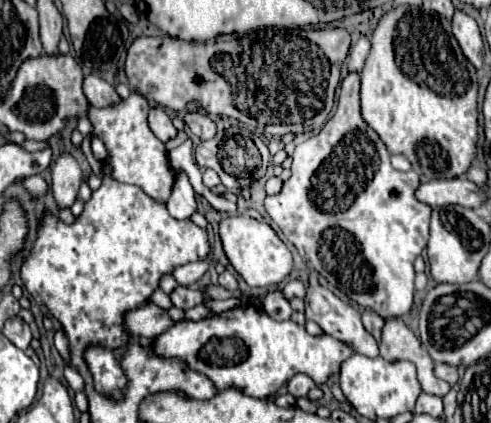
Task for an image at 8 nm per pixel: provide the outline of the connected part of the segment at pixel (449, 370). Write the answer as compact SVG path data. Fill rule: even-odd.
M437 364L435 366L435 376L441 378L441 380L445 380L445 382L449 382L451 386L455 386L457 380L459 380L457 368L455 366L445 366L445 364Z

